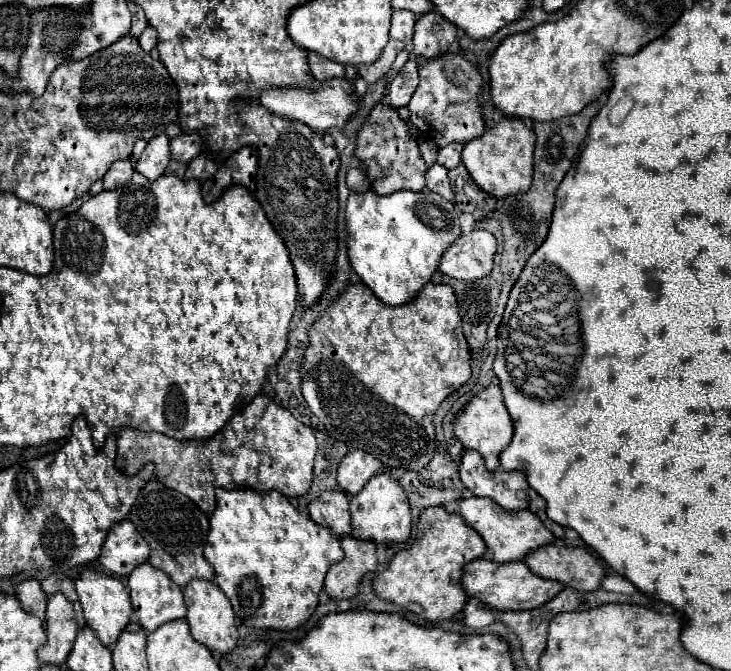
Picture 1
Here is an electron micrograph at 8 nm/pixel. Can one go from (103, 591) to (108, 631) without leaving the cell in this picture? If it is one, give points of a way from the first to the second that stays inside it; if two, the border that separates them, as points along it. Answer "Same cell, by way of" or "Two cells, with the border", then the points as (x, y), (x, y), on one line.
Same cell, by way of (98, 616)

